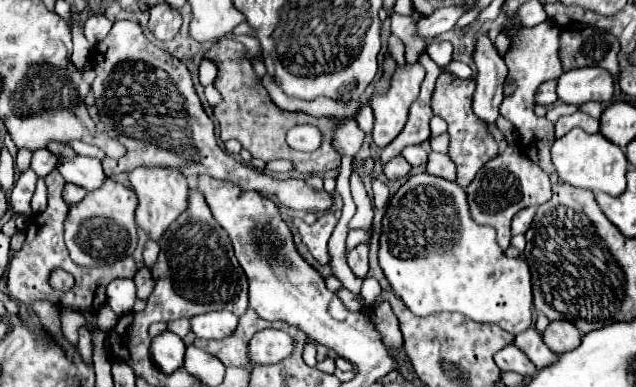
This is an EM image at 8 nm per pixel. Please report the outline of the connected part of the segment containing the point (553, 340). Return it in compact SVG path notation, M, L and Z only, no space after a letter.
M550 321L542 337L554 353L566 353L580 345L580 331L568 321Z

